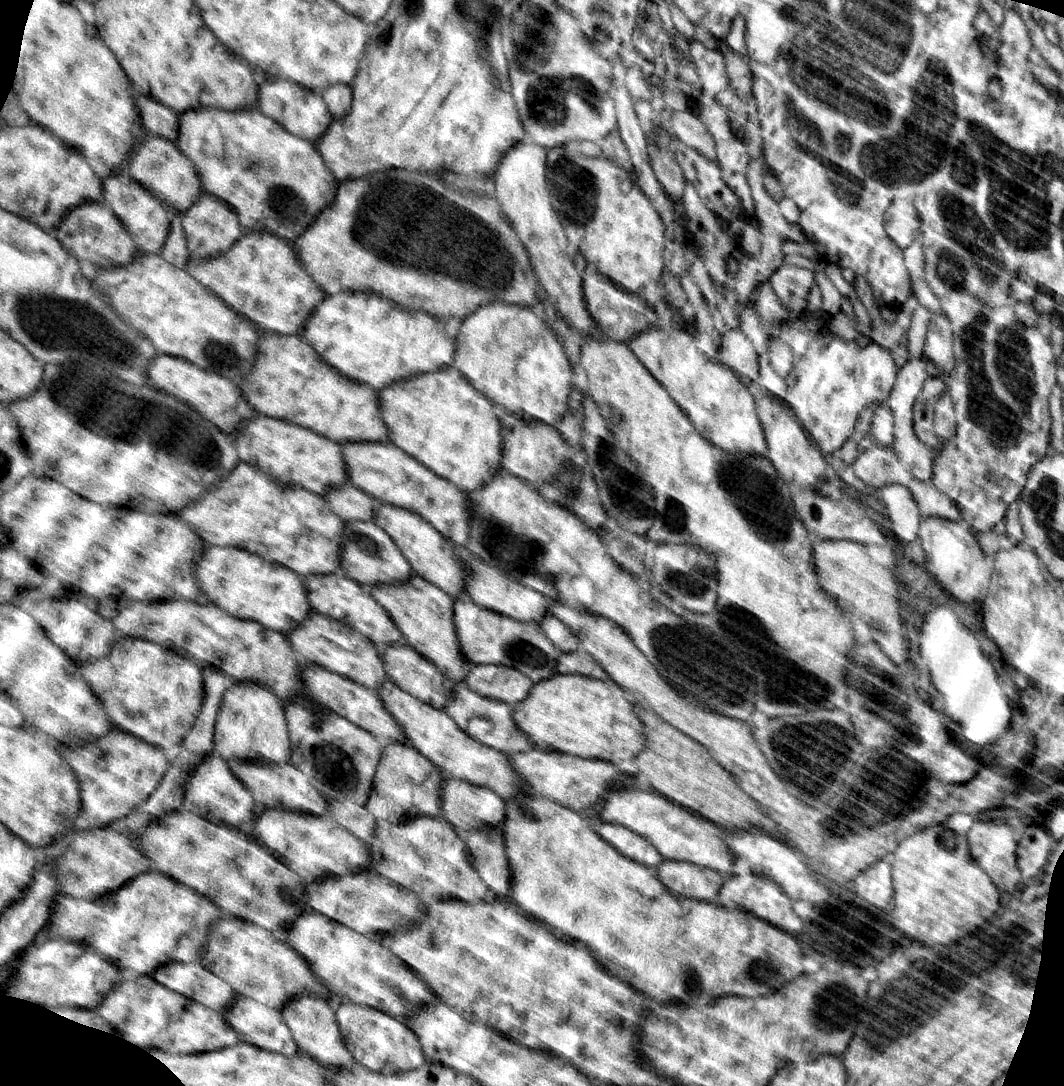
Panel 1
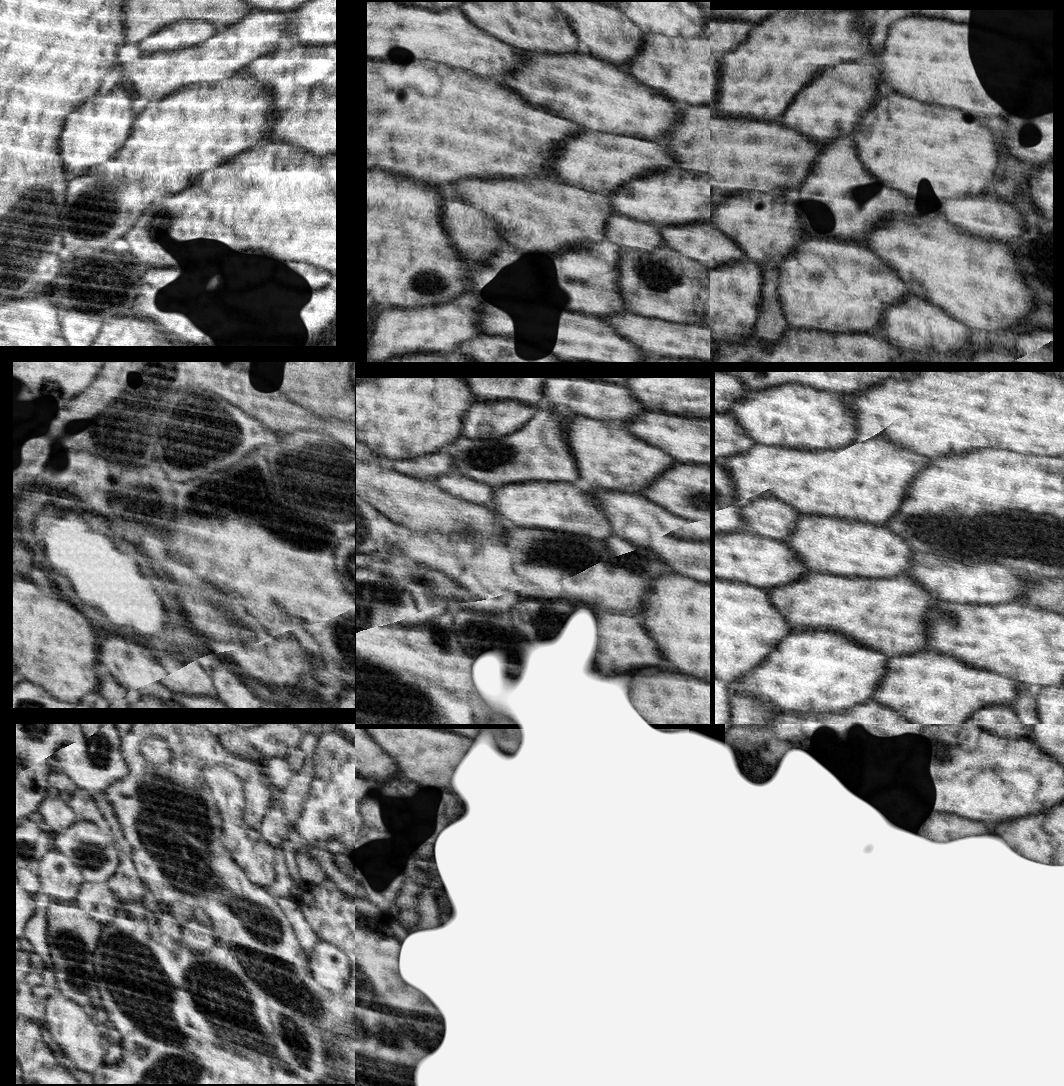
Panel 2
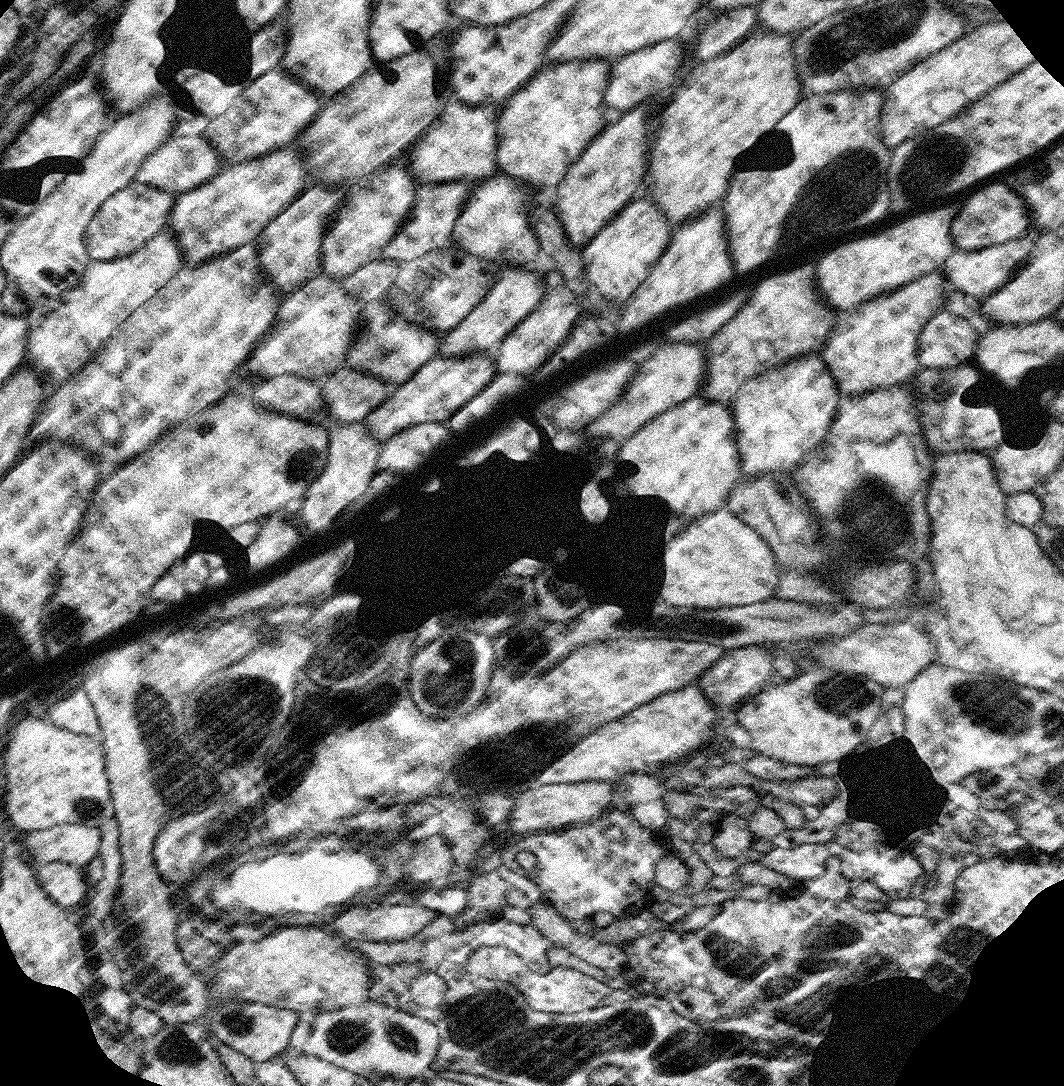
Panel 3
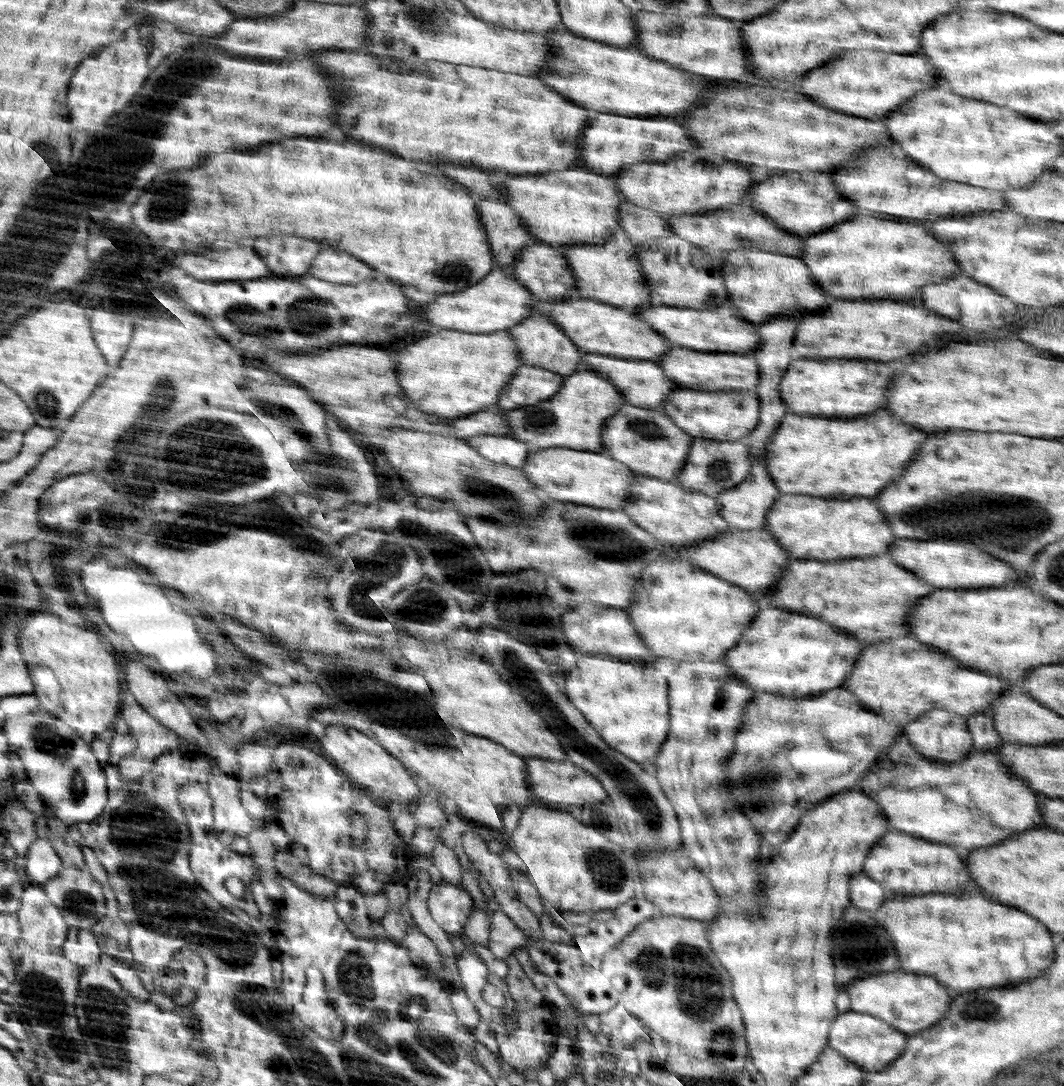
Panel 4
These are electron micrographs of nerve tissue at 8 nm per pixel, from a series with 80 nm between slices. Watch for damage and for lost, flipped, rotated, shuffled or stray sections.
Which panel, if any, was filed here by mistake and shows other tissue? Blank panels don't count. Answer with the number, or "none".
none

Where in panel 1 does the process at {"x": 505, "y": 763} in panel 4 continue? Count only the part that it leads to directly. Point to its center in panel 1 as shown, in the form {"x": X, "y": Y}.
{"x": 722, "y": 408}

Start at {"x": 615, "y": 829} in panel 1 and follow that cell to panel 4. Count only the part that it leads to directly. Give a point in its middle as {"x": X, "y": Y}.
{"x": 336, "y": 267}

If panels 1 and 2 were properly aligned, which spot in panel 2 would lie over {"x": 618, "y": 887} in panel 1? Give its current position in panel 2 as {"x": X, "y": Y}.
{"x": 298, "y": 234}

